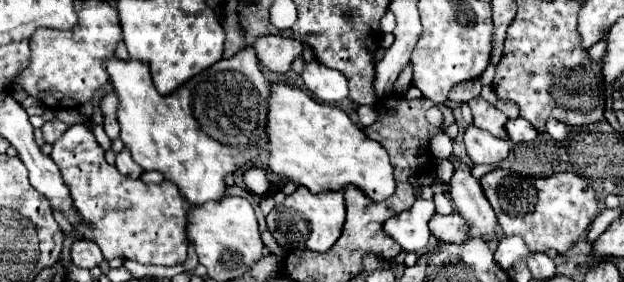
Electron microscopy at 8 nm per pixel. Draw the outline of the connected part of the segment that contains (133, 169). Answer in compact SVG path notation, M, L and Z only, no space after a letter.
M122 150L118 156L116 156L116 168L124 174L124 176L130 176L134 180L138 180L142 176L142 168L130 158L130 152L128 150Z

